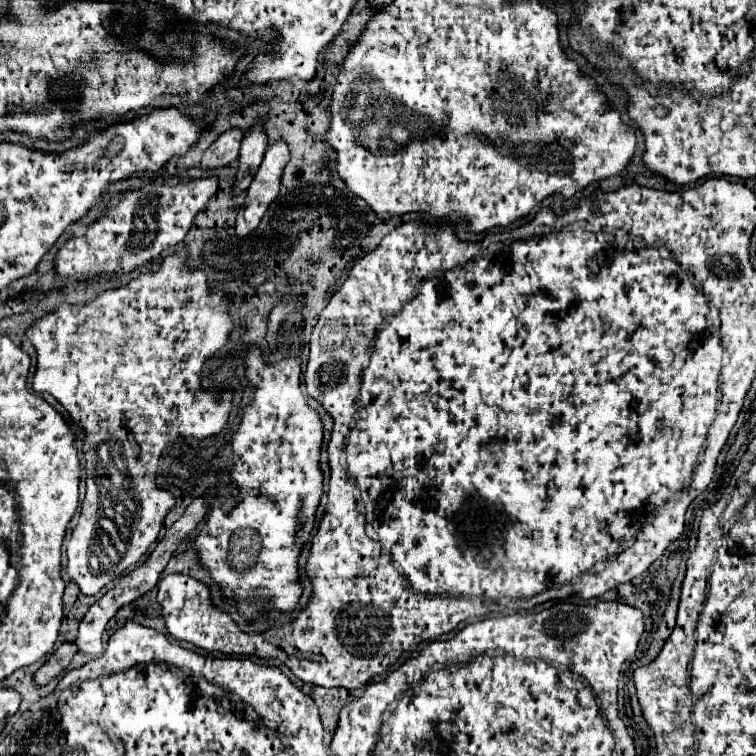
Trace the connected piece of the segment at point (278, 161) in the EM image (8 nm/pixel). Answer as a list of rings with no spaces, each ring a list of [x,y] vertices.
[[[274,141],[268,147],[266,157],[264,157],[252,185],[248,187],[248,199],[238,213],[238,219],[236,219],[238,237],[250,235],[258,227],[258,221],[266,213],[268,205],[278,197],[282,171],[288,161],[290,161],[288,145],[284,141]]]

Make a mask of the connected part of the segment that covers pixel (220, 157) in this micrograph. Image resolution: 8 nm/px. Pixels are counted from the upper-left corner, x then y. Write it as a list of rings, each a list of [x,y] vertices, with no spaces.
[[[232,127],[228,131],[224,131],[204,153],[202,157],[202,167],[204,169],[212,169],[212,167],[224,167],[230,161],[238,159],[238,151],[240,151],[240,143],[242,143],[242,129],[240,127]]]

